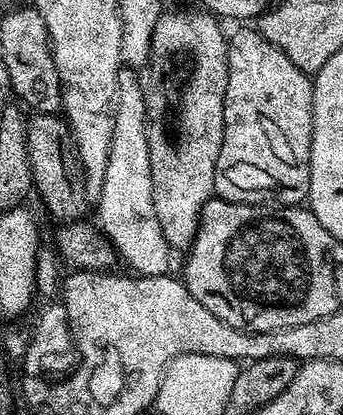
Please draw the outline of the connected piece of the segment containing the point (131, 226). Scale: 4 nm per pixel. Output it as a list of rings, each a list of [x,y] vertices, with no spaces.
[[[122,70],[117,78],[117,101],[113,112],[113,136],[111,153],[107,161],[107,177],[103,181],[100,199],[96,200],[100,230],[113,244],[120,262],[126,263],[130,272],[142,275],[164,275],[170,270],[171,248],[159,229],[159,217],[155,217],[153,186],[149,172],[149,137],[147,120],[143,114],[143,95],[133,91],[137,79],[132,70]]]

